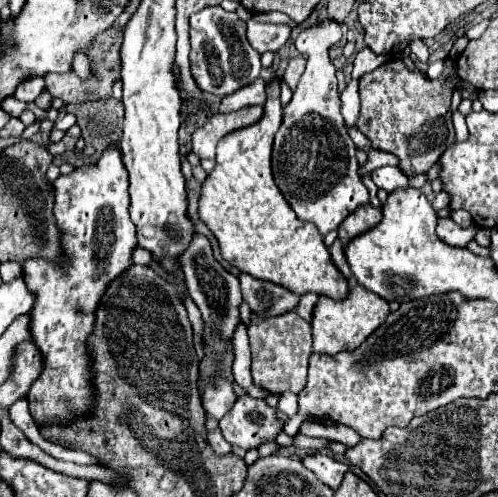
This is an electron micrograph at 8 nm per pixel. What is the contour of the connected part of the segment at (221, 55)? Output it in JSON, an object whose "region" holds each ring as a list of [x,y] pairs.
{"region":[[[220,5],[206,7],[190,17],[190,73],[198,89],[226,97],[260,75],[260,55],[246,39],[246,23]]]}

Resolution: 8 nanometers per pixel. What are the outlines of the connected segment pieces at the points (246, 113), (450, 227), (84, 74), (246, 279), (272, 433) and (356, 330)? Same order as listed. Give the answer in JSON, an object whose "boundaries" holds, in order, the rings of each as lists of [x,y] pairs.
{"boundaries":[[[[258,105],[258,107],[244,107],[242,111],[234,111],[226,115],[222,113],[212,115],[202,127],[198,127],[192,133],[192,151],[200,159],[214,159],[218,141],[230,131],[254,125],[262,117],[262,111],[264,109]]],[[[438,219],[438,229],[436,229],[436,233],[438,233],[438,237],[444,241],[444,243],[448,243],[448,245],[452,245],[452,247],[466,247],[472,239],[474,239],[474,235],[476,235],[476,227],[472,225],[472,227],[460,227],[460,225],[456,225],[452,219]]],[[[76,53],[76,55],[74,55],[72,68],[81,79],[86,79],[90,74],[89,61],[86,55]]],[[[242,273],[238,279],[240,279],[244,303],[248,303],[252,315],[258,315],[260,319],[278,317],[288,311],[294,311],[300,301],[300,295],[288,291],[282,285],[274,285],[270,281],[260,281],[246,273]]],[[[242,395],[234,409],[220,419],[220,429],[230,445],[248,451],[266,441],[274,441],[276,435],[284,431],[284,421],[276,417],[276,409],[264,399]]],[[[354,285],[350,289],[346,299],[334,301],[330,297],[320,297],[316,309],[314,309],[314,319],[312,319],[312,333],[314,333],[314,351],[316,353],[340,353],[340,351],[354,351],[372,335],[384,321],[386,315],[390,313],[388,303],[374,295],[368,289],[362,289],[360,285]]]]}

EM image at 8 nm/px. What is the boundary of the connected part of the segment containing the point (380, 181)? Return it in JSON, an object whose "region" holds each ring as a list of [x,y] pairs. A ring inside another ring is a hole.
{"region":[[[380,167],[372,171],[372,181],[376,183],[376,187],[392,193],[396,189],[408,189],[408,177],[402,175],[402,171],[398,171],[398,167]]]}

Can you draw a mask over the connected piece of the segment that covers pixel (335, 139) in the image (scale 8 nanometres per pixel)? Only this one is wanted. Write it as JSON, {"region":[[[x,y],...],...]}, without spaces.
{"region":[[[336,21],[316,23],[314,27],[304,29],[296,37],[294,45],[308,59],[308,65],[298,81],[298,87],[294,89],[290,103],[284,107],[284,119],[274,137],[274,151],[272,151],[272,173],[274,173],[274,181],[276,181],[278,189],[282,191],[284,199],[288,201],[288,205],[292,207],[296,217],[300,221],[314,223],[322,235],[326,235],[328,231],[334,231],[360,205],[370,203],[368,189],[358,175],[356,145],[348,137],[344,119],[340,115],[340,93],[336,89],[336,75],[334,75],[336,69],[328,57],[328,49],[336,41],[340,41],[340,37],[342,37],[342,31]]]}

